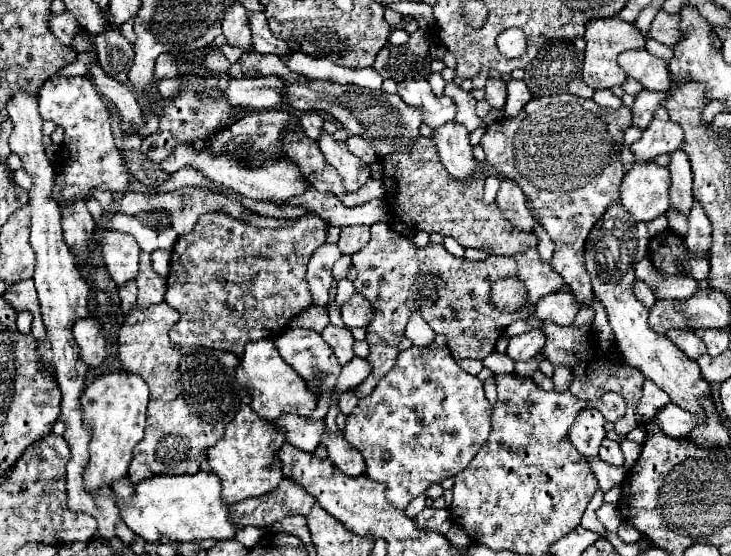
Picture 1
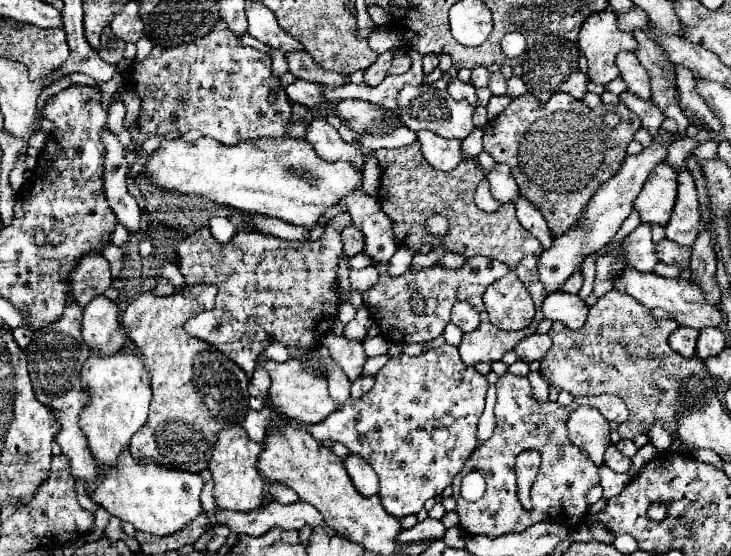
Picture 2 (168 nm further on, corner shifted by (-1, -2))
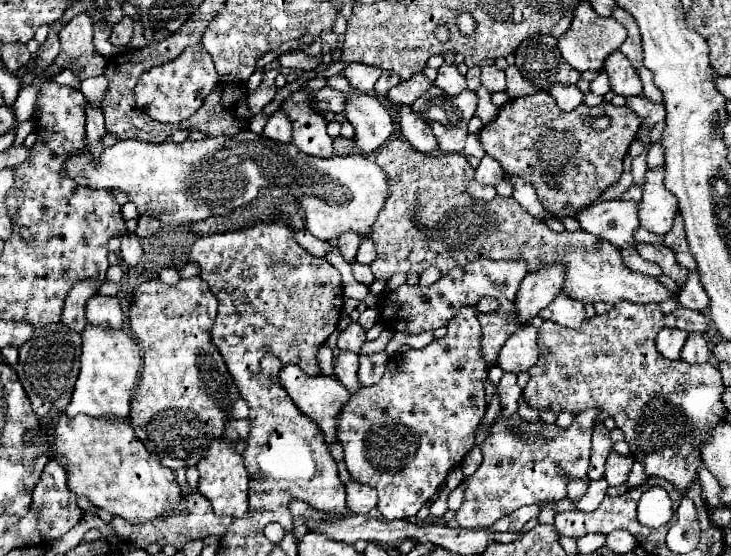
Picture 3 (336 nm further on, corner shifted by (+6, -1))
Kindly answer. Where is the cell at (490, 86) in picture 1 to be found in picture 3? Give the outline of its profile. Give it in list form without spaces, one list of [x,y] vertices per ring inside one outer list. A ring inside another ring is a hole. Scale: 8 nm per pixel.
[[[495,64],[485,66],[483,72],[481,72],[481,84],[489,92],[501,92],[501,90],[505,90],[505,72],[499,70]]]

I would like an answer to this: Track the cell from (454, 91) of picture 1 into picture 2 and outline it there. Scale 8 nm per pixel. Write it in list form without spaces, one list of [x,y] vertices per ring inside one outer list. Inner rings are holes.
[[[450,79],[450,83],[448,83],[448,93],[450,93],[450,97],[456,99],[456,101],[466,99],[472,107],[478,105],[476,89],[474,89],[470,83],[462,83],[460,79]]]

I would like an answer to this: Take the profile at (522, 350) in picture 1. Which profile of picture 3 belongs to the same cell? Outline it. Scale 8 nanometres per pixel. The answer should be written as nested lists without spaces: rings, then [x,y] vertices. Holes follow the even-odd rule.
[[[531,324],[521,326],[509,340],[503,344],[497,364],[503,372],[527,372],[533,364],[537,364],[537,328]]]

